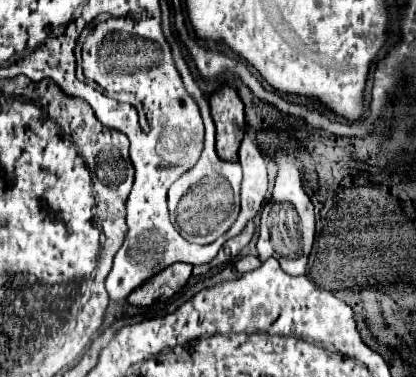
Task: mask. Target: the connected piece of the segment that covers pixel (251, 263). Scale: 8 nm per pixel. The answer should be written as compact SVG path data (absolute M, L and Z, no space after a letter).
M243 257L243 259L239 259L239 261L235 261L233 263L235 265L235 271L237 271L237 275L241 277L241 275L245 275L245 273L249 273L249 271L253 271L253 269L259 269L261 267L261 261L257 259L257 257Z

